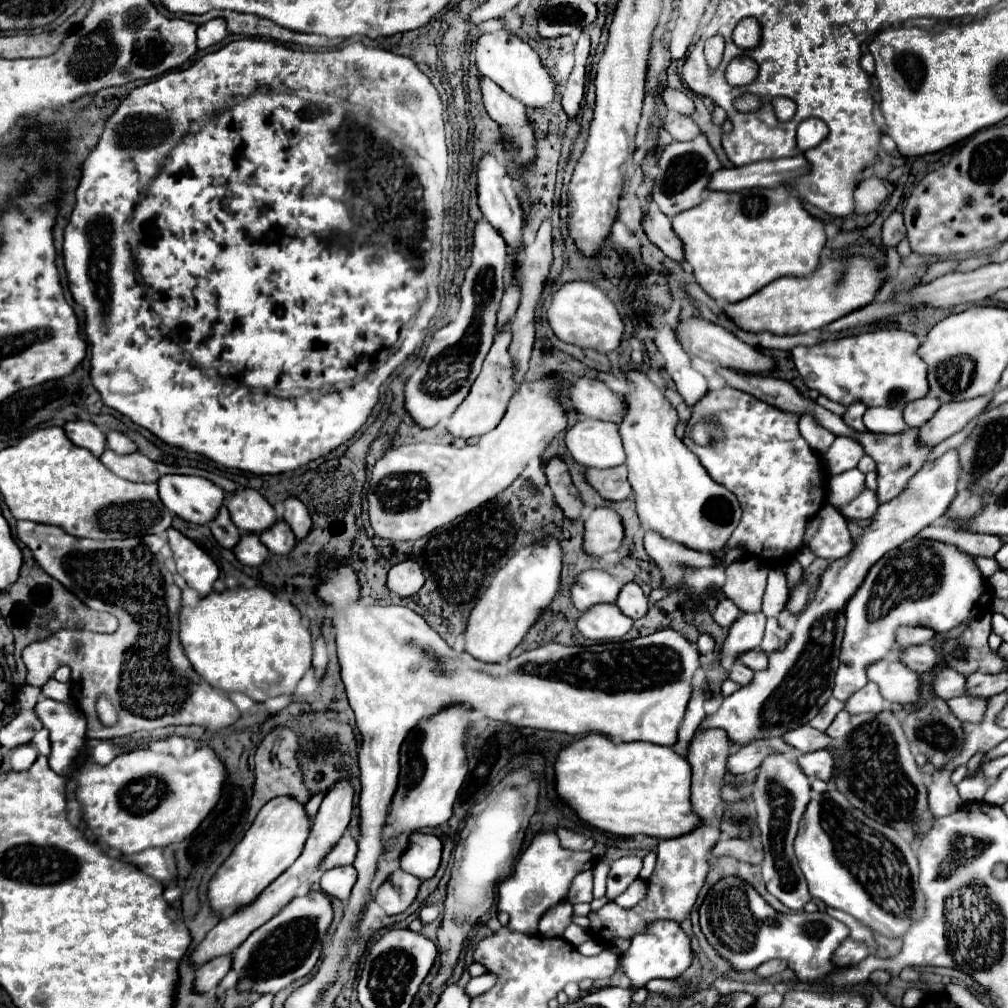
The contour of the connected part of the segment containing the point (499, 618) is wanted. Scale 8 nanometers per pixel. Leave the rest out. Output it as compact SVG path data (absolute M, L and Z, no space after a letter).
M556 539L520 549L492 579L490 587L470 613L464 631L464 651L482 663L500 663L510 657L536 617L550 605L560 585L562 549Z

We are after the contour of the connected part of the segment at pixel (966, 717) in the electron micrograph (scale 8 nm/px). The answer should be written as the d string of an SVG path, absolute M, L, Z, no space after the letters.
M952 697L948 699L948 707L956 713L960 721L981 721L986 711L987 699L977 697Z

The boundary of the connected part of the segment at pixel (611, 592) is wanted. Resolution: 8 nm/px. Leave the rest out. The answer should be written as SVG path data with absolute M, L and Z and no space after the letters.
M590 569L576 577L574 585L570 587L570 599L578 611L584 611L596 603L614 603L620 589L622 585L614 581L606 571Z

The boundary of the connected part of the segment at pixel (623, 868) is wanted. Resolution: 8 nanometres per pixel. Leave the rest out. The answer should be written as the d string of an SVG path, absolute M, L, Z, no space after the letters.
M628 855L628 857L620 857L620 859L612 861L610 873L608 873L606 897L610 901L614 901L638 877L640 869L642 869L642 859L636 855Z

